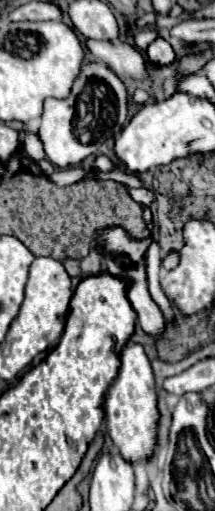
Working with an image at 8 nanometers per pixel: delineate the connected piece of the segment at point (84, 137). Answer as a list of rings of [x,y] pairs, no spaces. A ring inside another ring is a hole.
[[[86,62],[82,64],[68,98],[48,98],[44,102],[44,114],[38,136],[44,142],[46,158],[54,166],[78,166],[86,156],[96,154],[102,144],[116,138],[122,132],[126,118],[128,92],[124,82],[114,74],[110,66],[104,66],[104,62]]]

